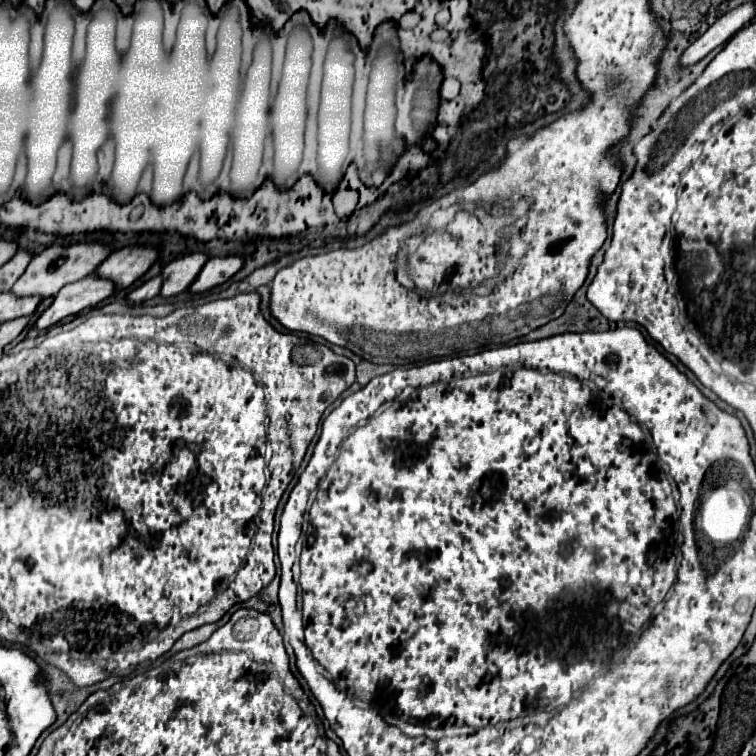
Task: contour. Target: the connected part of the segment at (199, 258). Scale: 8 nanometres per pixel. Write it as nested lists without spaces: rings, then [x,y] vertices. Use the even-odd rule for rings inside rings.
[[[188,254],[188,256],[182,256],[182,258],[170,262],[168,266],[164,266],[160,272],[162,280],[164,280],[160,296],[170,298],[170,296],[184,292],[188,288],[188,284],[192,284],[192,280],[198,276],[198,272],[206,260],[208,260],[208,256],[204,256],[204,254]]]

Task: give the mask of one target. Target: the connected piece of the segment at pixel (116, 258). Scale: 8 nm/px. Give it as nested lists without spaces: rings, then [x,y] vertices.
[[[128,246],[122,250],[112,252],[100,266],[94,270],[96,276],[106,278],[114,284],[114,290],[122,290],[132,286],[156,260],[154,248],[140,248],[140,246]]]

